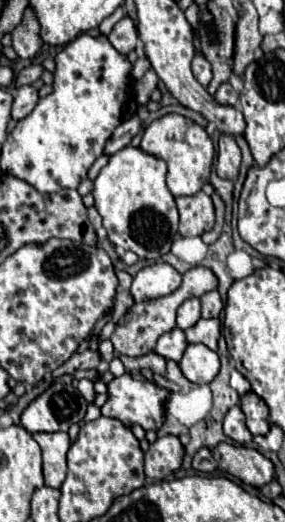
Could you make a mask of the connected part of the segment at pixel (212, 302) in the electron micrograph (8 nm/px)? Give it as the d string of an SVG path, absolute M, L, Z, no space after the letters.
M218 291L204 293L200 297L200 301L202 301L202 319L212 319L212 317L220 315L220 311L222 311L222 299L220 299Z

